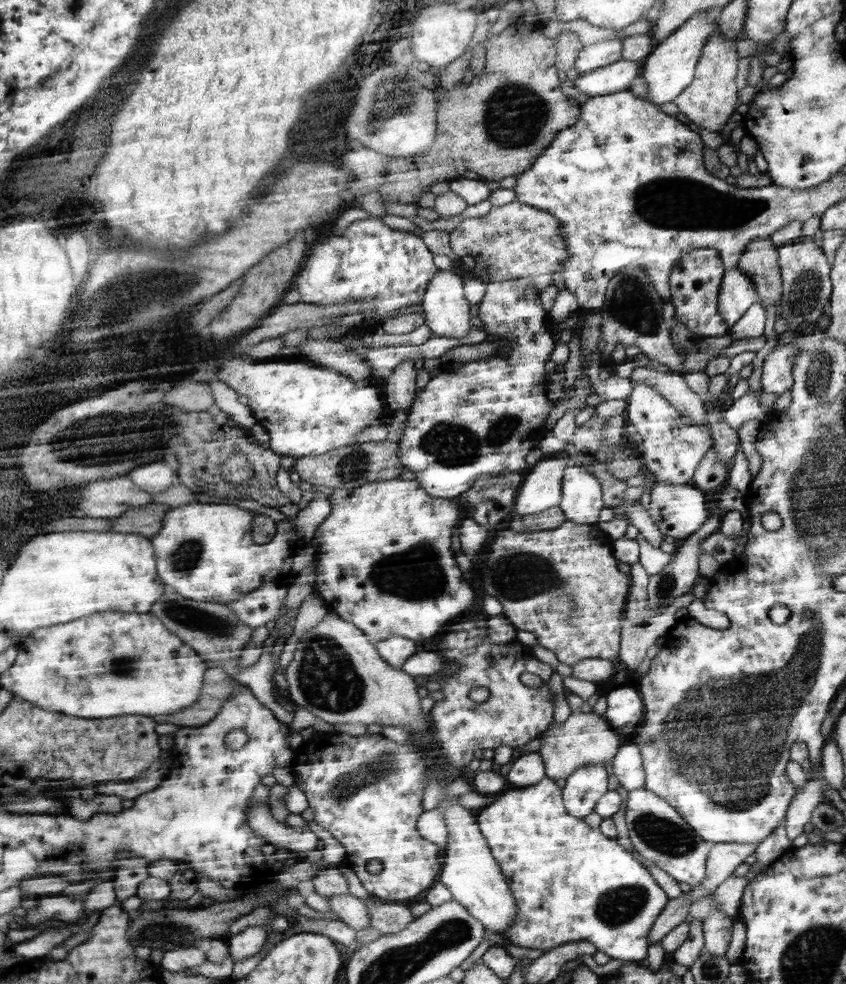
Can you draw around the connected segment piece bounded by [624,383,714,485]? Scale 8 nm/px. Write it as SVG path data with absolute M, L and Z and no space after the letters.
M636 383L627 398L624 415L627 422L634 425L642 436L641 460L648 473L655 476L657 482L664 484L690 485L698 463L704 460L704 454L712 450L714 444L707 423L694 426L676 410L653 386Z

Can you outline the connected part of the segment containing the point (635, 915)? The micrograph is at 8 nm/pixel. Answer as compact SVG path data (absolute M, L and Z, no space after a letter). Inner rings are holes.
M547 776L537 784L504 792L504 794L497 796L494 803L479 810L477 823L480 825L485 839L489 840L489 847L492 849L493 856L497 859L501 871L505 873L506 877L512 880L510 885L513 896L517 899L518 912L516 922L510 928L509 935L506 936L506 940L511 942L511 944L514 944L514 946L522 946L522 948L538 948L538 950L547 951L560 947L561 944L586 941L594 944L598 951L603 952L612 959L634 961L637 963L647 958L650 932L661 912L669 904L669 895L664 894L665 889L654 882L655 878L650 876L650 872L630 852L626 852L624 847L616 842L616 839L610 839L608 836L604 836L600 829L594 829L589 825L585 825L582 817L574 816L568 811L564 803L564 790L556 785L554 779Z

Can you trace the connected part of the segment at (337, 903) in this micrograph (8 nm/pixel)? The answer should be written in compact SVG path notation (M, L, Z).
M349 892L330 898L331 910L340 921L344 922L355 932L369 926L370 917L367 904Z

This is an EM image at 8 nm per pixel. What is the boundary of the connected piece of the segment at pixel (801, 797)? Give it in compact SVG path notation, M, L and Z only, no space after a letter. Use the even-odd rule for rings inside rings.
M816 776L807 779L806 785L794 796L789 806L784 826L788 838L792 841L804 833L804 826L813 819L813 812L826 802L820 782Z

